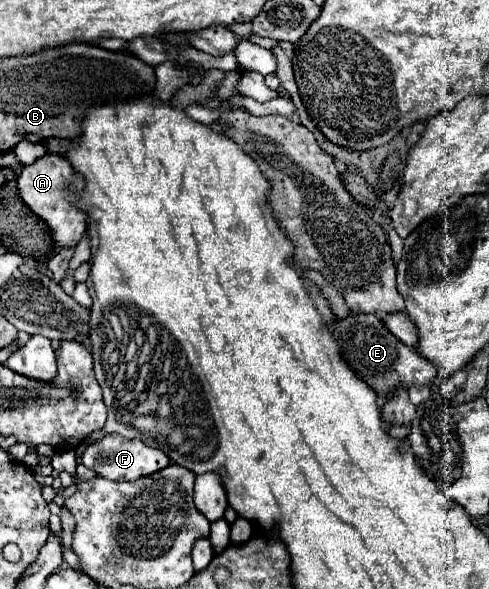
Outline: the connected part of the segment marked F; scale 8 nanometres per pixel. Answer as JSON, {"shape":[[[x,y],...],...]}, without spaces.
{"shape":[[[107,435],[105,439],[89,445],[83,453],[83,465],[93,469],[99,477],[113,479],[113,481],[135,481],[143,475],[151,475],[171,463],[171,459],[161,451],[147,447],[141,439],[125,439],[121,435]]]}

